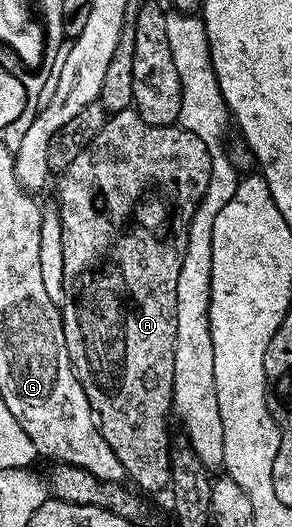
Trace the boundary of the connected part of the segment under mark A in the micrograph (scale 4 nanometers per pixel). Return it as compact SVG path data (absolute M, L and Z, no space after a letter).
M127 108L127 109L126 109L126 110L122 110L122 111L121 111L121 112L114 112L114 113L111 113L111 115L109 115L109 118L108 118L108 121L107 121L107 122L106 122L106 123L105 123L105 124L104 124L104 125L103 125L103 126L102 126L102 130L101 130L101 131L100 131L100 133L99 133L99 134L98 134L98 138L94 138L94 142L90 142L90 146L86 146L86 150L82 150L82 154L78 154L78 158L74 158L74 162L70 162L70 166L69 166L69 167L68 167L68 168L67 168L67 170L66 170L66 171L65 171L65 172L63 172L63 174L62 174L62 175L61 175L61 176L60 176L60 177L59 177L59 180L60 180L60 204L59 204L59 203L58 203L58 211L59 211L59 213L60 213L60 221L61 221L61 222L62 222L62 262L63 262L63 263L64 263L64 303L63 303L63 305L62 305L62 308L63 308L63 311L64 311L64 313L63 313L63 316L62 316L62 323L63 323L63 326L64 326L64 337L65 337L65 338L66 338L66 346L67 346L67 347L68 347L68 356L69 356L69 357L70 357L70 358L71 358L71 359L72 359L72 368L73 368L73 369L74 369L74 371L75 371L75 372L76 372L76 376L77 376L77 377L78 377L78 379L80 379L80 385L81 385L81 386L82 386L82 390L83 390L83 391L84 391L84 393L85 393L85 394L86 394L86 398L87 398L87 399L88 399L88 401L89 401L89 402L90 402L90 406L91 406L91 407L92 407L92 415L93 415L93 417L94 417L94 419L95 419L95 421L96 421L96 423L97 423L97 425L98 425L98 427L99 427L99 430L100 430L100 433L101 433L101 434L102 434L102 438L103 438L103 439L104 439L104 441L105 441L105 442L106 442L106 443L107 443L107 444L108 444L108 445L109 445L109 446L110 446L110 450L114 450L114 454L118 454L118 462L122 462L122 466L123 466L123 467L124 467L124 471L125 471L125 473L126 473L126 476L127 476L127 479L128 479L128 480L129 480L129 481L130 481L130 480L131 480L131 479L132 479L132 480L133 480L133 482L134 482L134 483L136 483L136 484L137 484L137 485L136 485L136 484L133 484L133 485L135 485L135 487L136 487L136 488L137 488L137 489L139 489L139 491L140 491L140 492L141 492L141 493L144 493L144 494L149 494L149 493L148 493L148 492L160 492L160 491L162 491L162 490L163 490L163 488L164 488L164 491L165 491L165 489L167 489L167 488L168 488L168 487L169 487L169 485L171 485L171 460L172 460L172 457L171 457L171 455L170 455L170 445L169 445L169 446L168 446L168 416L169 416L169 420L170 420L170 413L171 413L171 412L172 412L172 411L173 411L173 407L172 407L172 383L173 383L173 382L174 382L174 346L175 346L175 345L176 345L176 291L177 291L177 290L178 290L178 274L179 274L179 273L180 273L180 271L181 271L181 270L182 270L182 262L183 262L183 261L184 261L184 255L185 255L185 254L186 254L186 246L187 246L187 245L188 245L188 224L189 224L189 223L190 223L190 222L191 222L191 220L192 220L192 219L193 219L193 218L194 218L194 214L195 214L195 213L196 213L196 207L198 207L198 206L199 206L199 204L200 204L200 203L201 203L201 202L202 202L202 198L203 198L203 197L204 197L204 195L206 195L206 194L207 194L207 192L206 192L206 186L207 186L207 185L208 185L208 183L209 183L209 182L210 182L210 166L211 166L211 165L212 165L212 159L211 159L211 158L210 158L210 154L209 154L209 153L208 153L208 147L207 147L207 146L206 146L206 142L202 142L202 138L198 138L198 137L197 137L197 136L195 136L195 134L194 134L194 133L192 133L192 132L187 132L187 131L186 131L186 129L185 129L185 128L181 128L181 127L179 127L179 126L169 126L169 127L166 127L166 128L163 128L163 127L162 127L162 126L150 126L150 125L149 125L149 124L147 124L147 123L146 123L146 122L145 122L145 120L143 120L143 119L142 119L142 117L140 117L140 116L139 116L139 114L137 114L137 112L135 112L135 110L133 110L133 109L132 109L132 108Z

